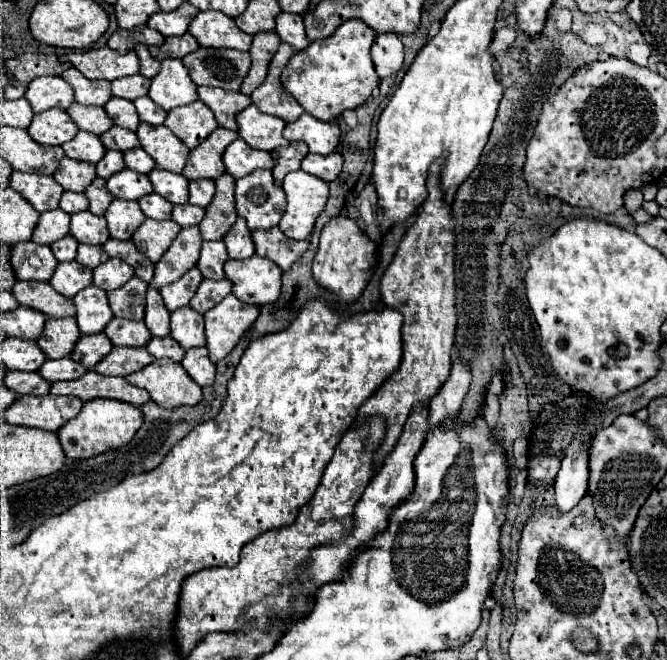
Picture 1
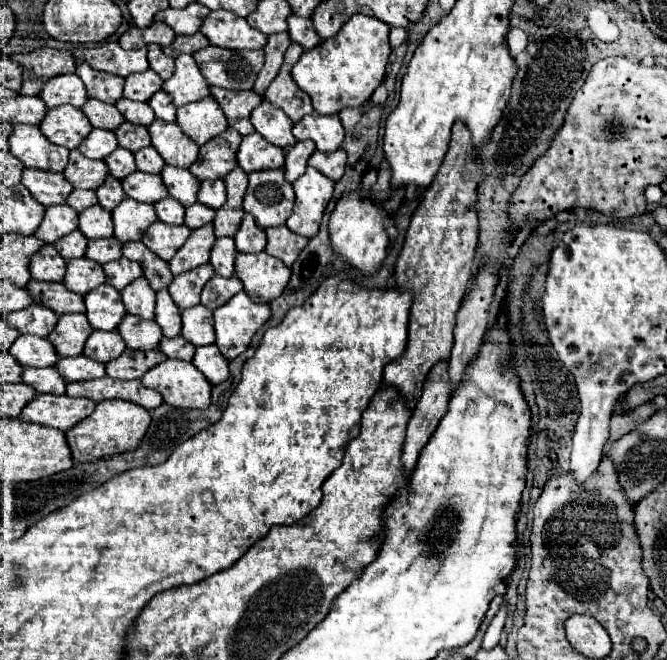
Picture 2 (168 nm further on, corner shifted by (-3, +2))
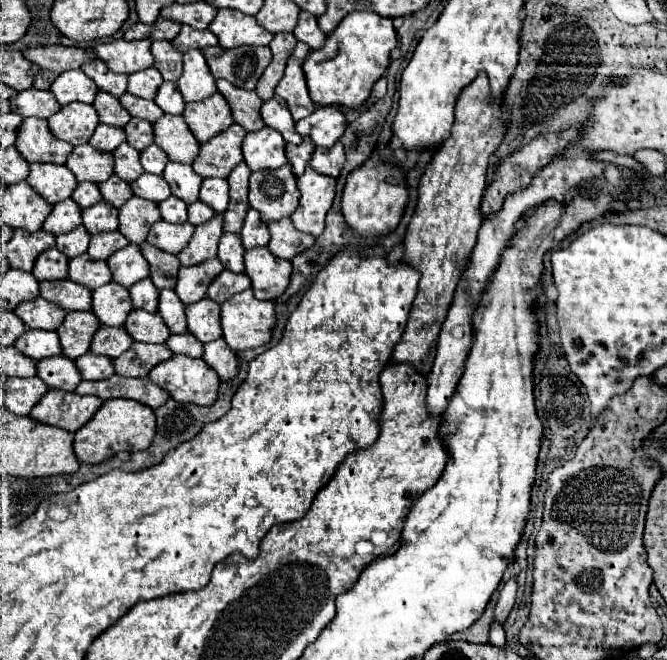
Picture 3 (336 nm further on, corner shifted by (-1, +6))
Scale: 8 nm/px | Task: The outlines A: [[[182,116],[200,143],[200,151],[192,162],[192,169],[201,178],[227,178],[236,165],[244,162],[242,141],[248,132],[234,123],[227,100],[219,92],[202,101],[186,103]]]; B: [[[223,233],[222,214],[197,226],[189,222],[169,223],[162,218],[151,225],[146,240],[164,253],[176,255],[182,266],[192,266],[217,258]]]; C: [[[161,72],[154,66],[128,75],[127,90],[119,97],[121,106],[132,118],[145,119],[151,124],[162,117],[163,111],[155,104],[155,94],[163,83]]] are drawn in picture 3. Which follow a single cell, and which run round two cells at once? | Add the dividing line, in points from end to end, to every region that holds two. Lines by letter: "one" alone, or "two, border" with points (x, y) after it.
A: two, border (233, 121), (221, 132), (200, 144)
B: two, border (195, 226), (188, 242), (177, 255)
C: two, border (126, 92), (140, 96), (153, 100)

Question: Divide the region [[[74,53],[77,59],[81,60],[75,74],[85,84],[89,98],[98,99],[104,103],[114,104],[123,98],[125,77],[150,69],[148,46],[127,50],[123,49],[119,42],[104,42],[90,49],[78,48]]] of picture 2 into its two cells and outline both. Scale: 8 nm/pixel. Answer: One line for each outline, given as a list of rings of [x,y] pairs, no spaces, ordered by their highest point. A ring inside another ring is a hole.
[[[104,42],[90,49],[78,48],[74,53],[77,59],[87,62],[93,69],[118,77],[125,78],[150,69],[148,46],[127,50],[119,42]]]
[[[79,61],[75,74],[85,84],[89,98],[110,104],[123,98],[124,77],[97,71],[84,61]]]

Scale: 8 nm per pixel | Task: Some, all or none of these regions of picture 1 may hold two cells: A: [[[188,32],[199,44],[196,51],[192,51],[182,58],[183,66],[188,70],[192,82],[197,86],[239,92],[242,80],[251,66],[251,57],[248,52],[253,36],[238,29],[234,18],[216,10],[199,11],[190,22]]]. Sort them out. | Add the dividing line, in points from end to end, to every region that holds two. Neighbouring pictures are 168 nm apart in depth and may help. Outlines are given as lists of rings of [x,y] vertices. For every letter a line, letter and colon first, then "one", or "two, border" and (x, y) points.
A: two, border (199, 46), (238, 48), (248, 51)

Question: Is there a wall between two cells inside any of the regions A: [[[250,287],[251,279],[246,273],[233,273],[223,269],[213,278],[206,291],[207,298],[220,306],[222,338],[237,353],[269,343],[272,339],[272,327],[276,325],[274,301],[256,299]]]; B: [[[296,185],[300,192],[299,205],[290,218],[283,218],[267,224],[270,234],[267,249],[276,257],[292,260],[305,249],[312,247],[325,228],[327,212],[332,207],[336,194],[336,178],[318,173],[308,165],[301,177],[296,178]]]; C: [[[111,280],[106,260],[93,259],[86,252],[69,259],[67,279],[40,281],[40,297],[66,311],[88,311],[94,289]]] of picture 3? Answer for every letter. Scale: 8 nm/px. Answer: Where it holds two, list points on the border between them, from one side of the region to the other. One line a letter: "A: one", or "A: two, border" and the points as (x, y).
A: two, border (249, 288), (232, 294), (219, 305)
B: two, border (290, 218), (290, 221), (299, 230), (312, 234), (315, 237)
C: two, border (68, 278), (80, 284), (92, 291)

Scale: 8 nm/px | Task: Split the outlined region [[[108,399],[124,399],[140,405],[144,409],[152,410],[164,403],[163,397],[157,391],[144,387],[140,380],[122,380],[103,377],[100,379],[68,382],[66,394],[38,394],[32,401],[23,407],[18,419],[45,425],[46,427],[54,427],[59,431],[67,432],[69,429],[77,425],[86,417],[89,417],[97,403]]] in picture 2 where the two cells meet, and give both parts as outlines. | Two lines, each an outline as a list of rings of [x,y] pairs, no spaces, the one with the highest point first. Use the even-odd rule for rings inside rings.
[[[103,377],[100,379],[68,382],[66,395],[87,398],[97,403],[108,399],[124,399],[152,410],[164,403],[157,391],[144,387],[140,380],[122,380]]]
[[[38,394],[23,407],[18,419],[54,427],[67,432],[86,417],[89,417],[97,402],[69,395]]]

